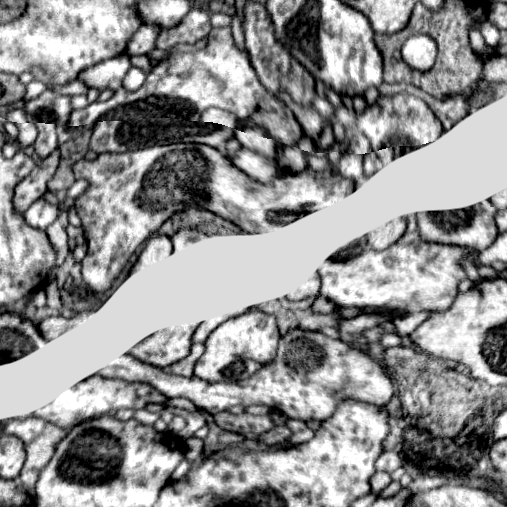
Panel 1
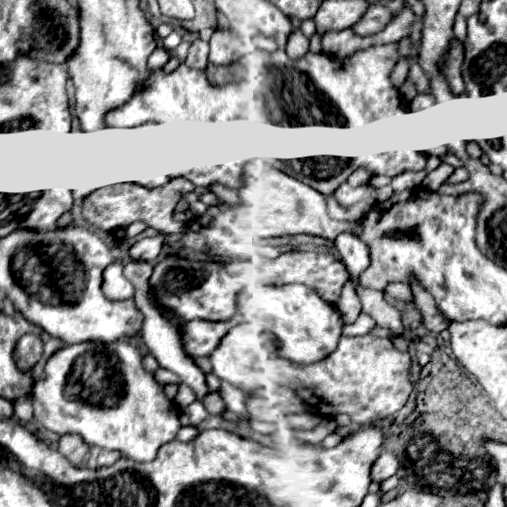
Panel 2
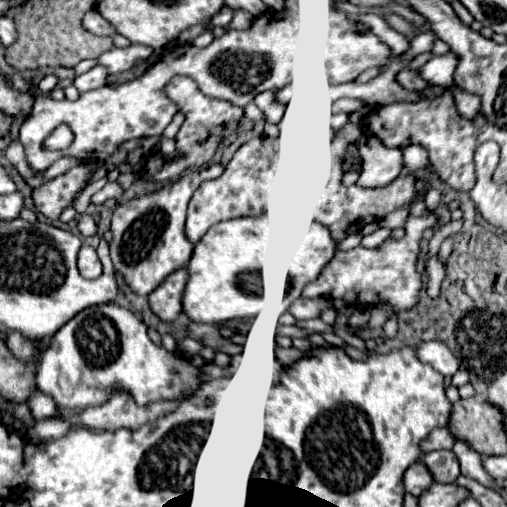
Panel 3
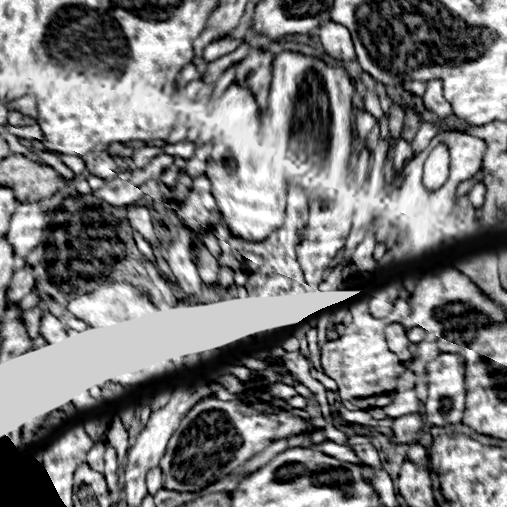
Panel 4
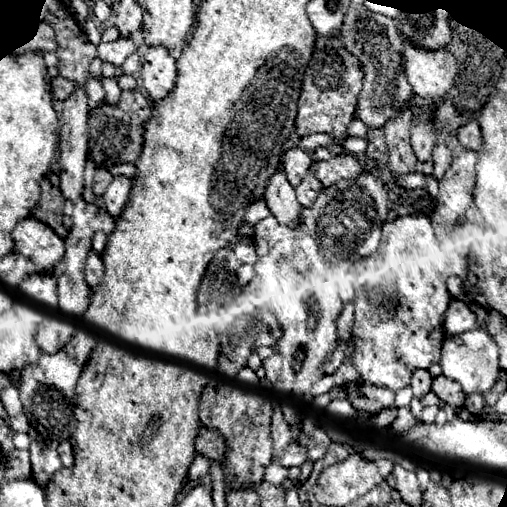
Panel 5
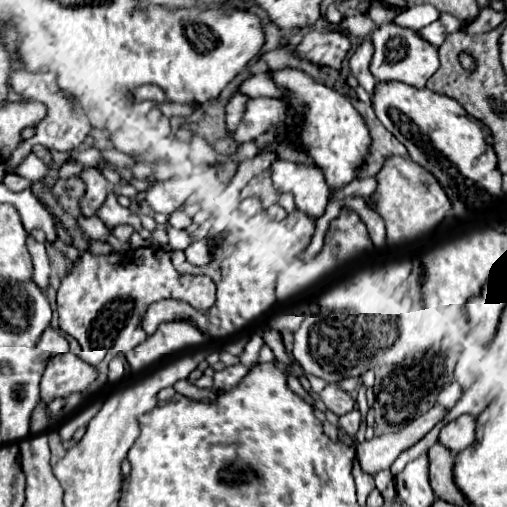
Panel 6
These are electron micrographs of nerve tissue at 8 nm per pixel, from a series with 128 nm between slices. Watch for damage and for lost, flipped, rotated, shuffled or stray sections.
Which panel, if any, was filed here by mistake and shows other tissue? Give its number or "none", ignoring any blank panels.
5

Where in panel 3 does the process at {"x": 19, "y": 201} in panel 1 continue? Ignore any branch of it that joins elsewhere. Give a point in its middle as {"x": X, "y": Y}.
{"x": 278, "y": 51}

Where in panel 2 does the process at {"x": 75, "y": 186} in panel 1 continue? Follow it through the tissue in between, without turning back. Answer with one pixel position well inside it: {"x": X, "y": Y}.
{"x": 225, "y": 194}

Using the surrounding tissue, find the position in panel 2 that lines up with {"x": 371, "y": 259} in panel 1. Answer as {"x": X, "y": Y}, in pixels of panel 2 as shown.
{"x": 440, "y": 258}

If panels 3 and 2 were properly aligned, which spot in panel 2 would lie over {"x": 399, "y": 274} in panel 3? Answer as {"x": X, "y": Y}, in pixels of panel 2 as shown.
{"x": 374, "y": 380}

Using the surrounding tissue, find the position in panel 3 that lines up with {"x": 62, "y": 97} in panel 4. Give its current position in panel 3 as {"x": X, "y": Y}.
{"x": 408, "y": 435}

